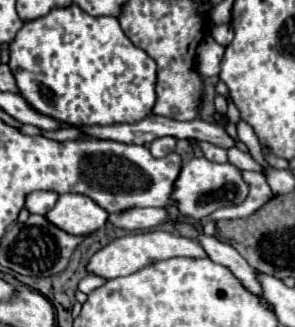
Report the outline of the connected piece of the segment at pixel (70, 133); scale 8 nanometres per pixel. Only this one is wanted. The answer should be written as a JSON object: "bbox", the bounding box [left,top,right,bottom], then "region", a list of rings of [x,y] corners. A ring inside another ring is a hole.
{"bbox":[42,127,86,141],"region":[[[66,127],[66,129],[60,129],[60,131],[48,131],[48,133],[42,133],[42,135],[46,135],[48,139],[56,139],[56,141],[68,141],[68,139],[80,139],[86,133],[78,131],[76,127]]]}

